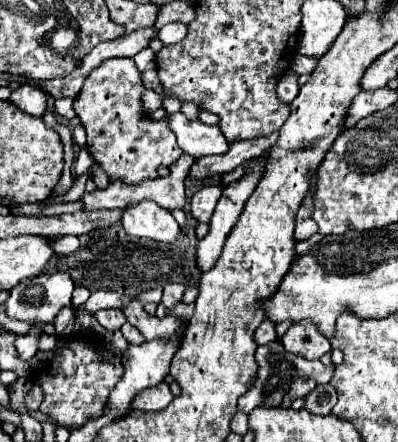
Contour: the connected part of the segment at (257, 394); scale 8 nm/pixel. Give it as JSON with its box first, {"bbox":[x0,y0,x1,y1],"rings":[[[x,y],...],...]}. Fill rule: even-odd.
{"bbox":[239,342,333,414],"rings":[[[271,342],[265,346],[257,348],[257,364],[259,364],[259,372],[257,372],[257,382],[251,390],[247,390],[247,394],[243,394],[239,398],[239,410],[249,414],[253,408],[257,408],[259,404],[263,406],[279,406],[283,400],[285,390],[289,388],[289,384],[293,382],[293,378],[299,376],[307,376],[313,378],[317,384],[327,384],[333,376],[333,366],[325,366],[319,360],[305,360],[305,358],[297,358],[293,354],[289,354],[281,342]]]}

